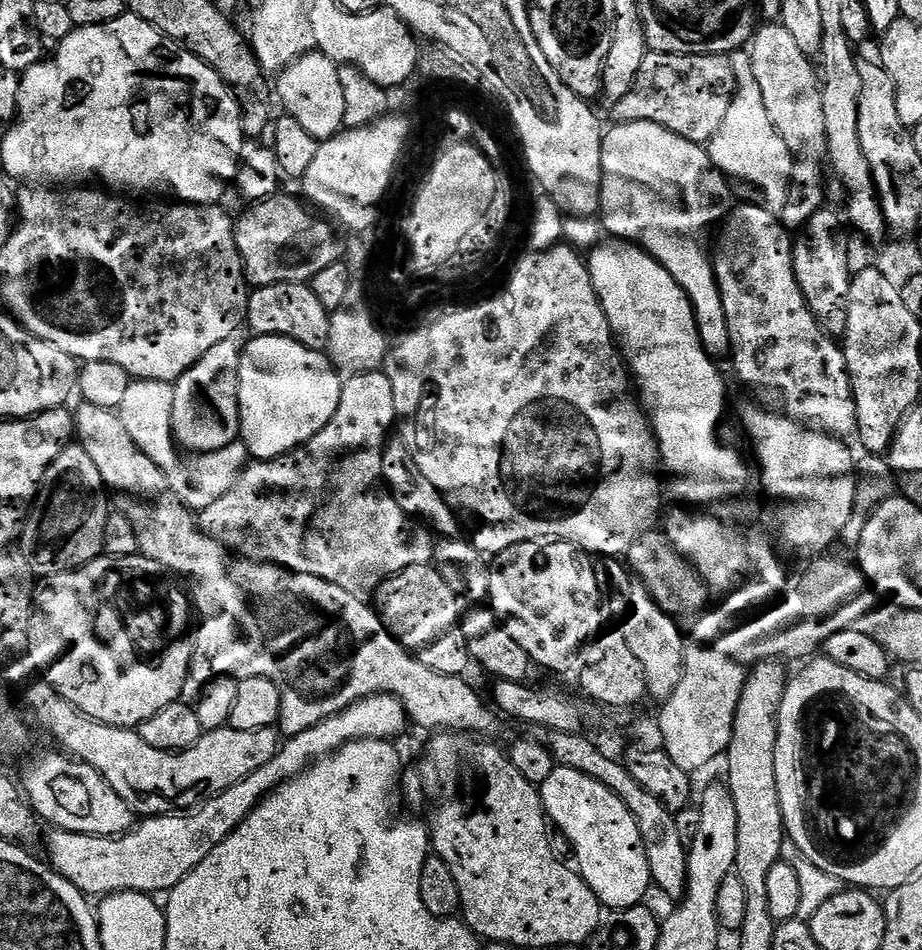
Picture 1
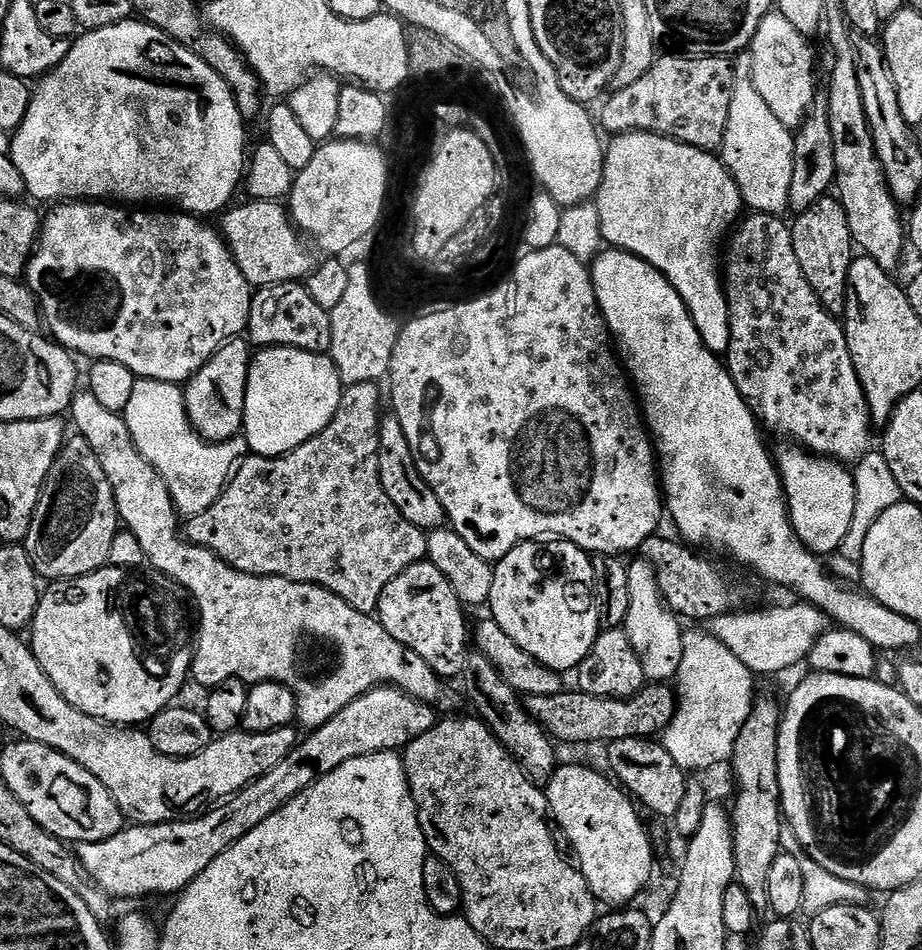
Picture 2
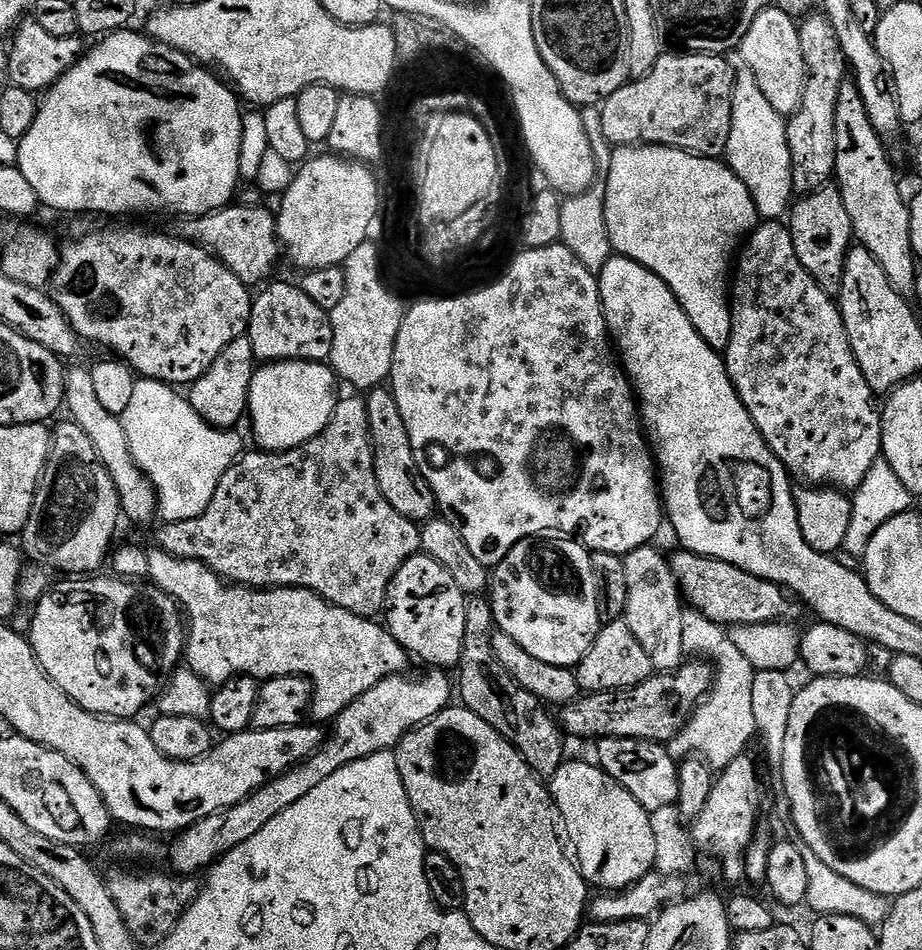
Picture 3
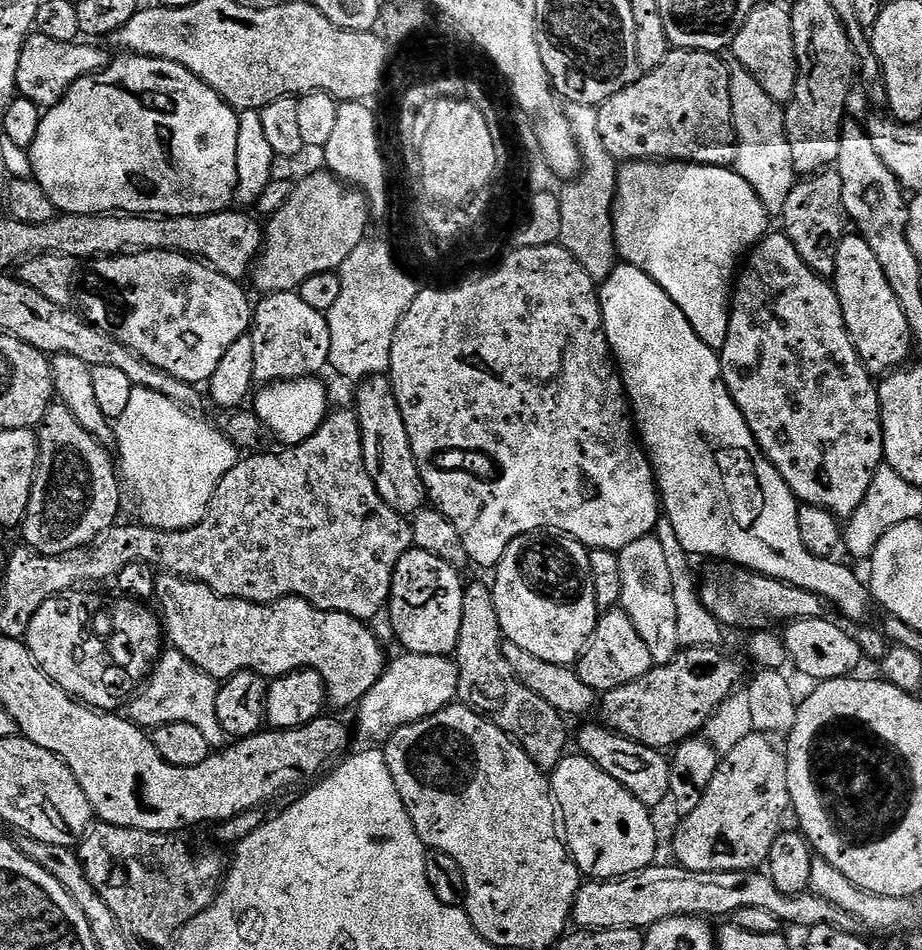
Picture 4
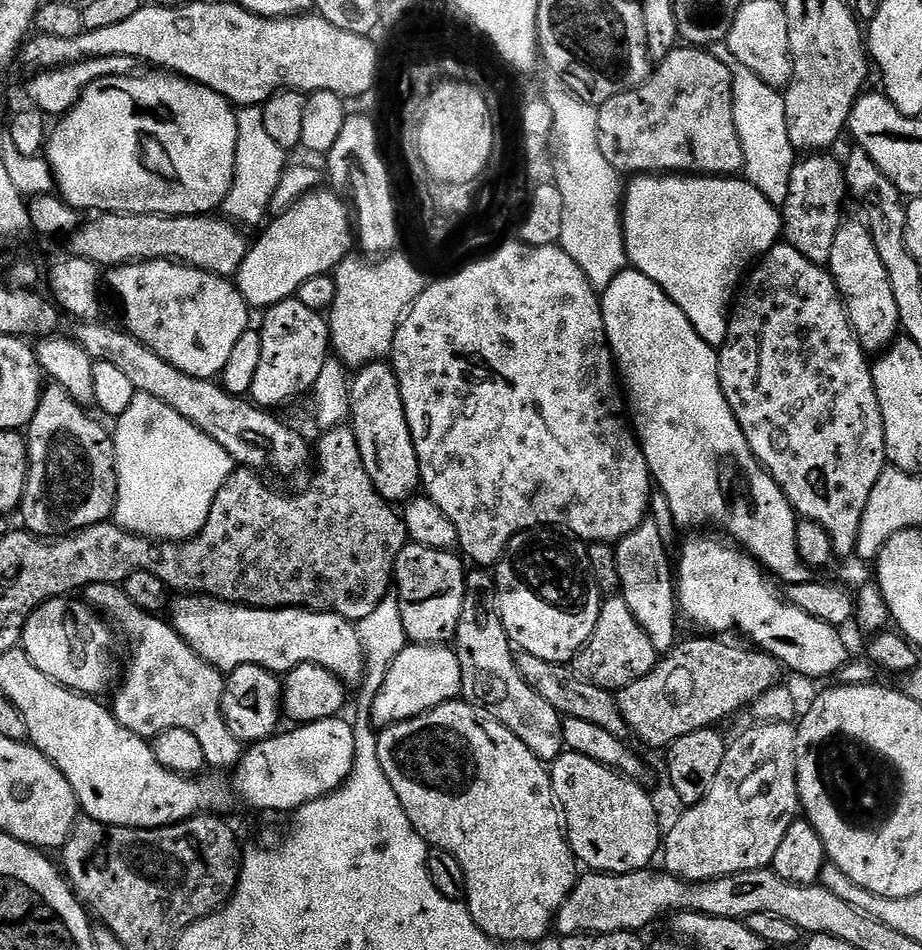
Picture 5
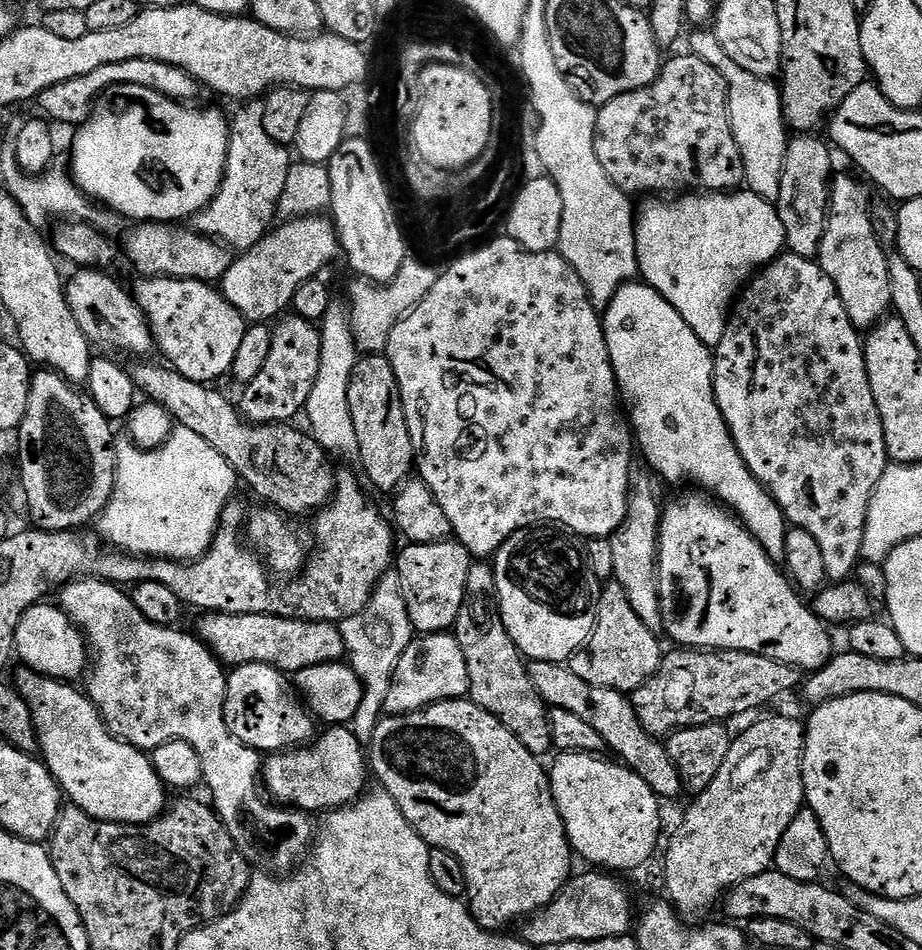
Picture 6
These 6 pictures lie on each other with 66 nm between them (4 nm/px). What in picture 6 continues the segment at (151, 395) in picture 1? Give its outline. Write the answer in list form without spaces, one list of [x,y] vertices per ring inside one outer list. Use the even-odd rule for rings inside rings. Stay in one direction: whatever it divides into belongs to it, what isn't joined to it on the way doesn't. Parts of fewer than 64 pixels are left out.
[[[179,426],[173,427],[168,441],[157,448],[139,448],[131,439],[123,439],[114,444],[116,481],[110,502],[98,517],[99,539],[131,556],[181,562],[205,556],[216,536],[222,510],[238,485],[230,462],[194,430]]]

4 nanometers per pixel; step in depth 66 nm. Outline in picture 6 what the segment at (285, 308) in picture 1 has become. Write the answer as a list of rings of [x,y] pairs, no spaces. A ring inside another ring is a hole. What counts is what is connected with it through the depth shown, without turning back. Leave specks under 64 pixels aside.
[[[285,315],[272,328],[270,354],[262,366],[262,374],[257,374],[254,382],[243,385],[241,392],[244,393],[238,399],[238,407],[244,419],[252,424],[286,424],[295,421],[295,416],[299,412],[301,415],[308,407],[310,390],[314,390],[314,378],[318,378],[321,362],[320,328],[301,316]]]

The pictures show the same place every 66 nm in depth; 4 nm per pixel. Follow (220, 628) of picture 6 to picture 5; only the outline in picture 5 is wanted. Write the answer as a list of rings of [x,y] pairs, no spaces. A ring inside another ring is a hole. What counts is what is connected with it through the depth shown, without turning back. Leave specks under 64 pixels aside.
[[[180,594],[171,601],[170,623],[176,633],[210,666],[227,674],[238,666],[262,666],[267,672],[287,674],[303,664],[317,664],[334,673],[346,686],[364,679],[364,651],[355,623],[333,612],[312,612],[308,608],[250,608],[228,604],[207,594]]]

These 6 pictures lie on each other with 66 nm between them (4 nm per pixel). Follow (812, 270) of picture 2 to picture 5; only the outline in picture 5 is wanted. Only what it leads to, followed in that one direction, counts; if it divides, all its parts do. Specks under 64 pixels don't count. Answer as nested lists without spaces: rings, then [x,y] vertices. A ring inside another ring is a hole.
[[[808,154],[797,159],[796,167],[790,174],[790,194],[786,194],[786,202],[782,206],[782,236],[802,258],[810,258],[810,262],[821,266],[827,265],[830,249],[834,246],[834,234],[838,234],[844,208],[840,203],[849,195],[848,183],[844,180],[844,169],[841,161],[836,161],[832,154]]]

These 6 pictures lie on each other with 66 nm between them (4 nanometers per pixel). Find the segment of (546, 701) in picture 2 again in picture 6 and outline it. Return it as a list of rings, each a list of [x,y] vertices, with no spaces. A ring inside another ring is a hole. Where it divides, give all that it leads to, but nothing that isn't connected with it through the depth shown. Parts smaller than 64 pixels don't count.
[[[672,650],[663,657],[660,668],[638,690],[630,693],[632,706],[638,714],[638,722],[650,735],[667,738],[680,728],[718,724],[731,721],[731,716],[744,716],[787,692],[801,687],[802,672],[792,664],[774,662],[774,658],[766,658],[749,652],[722,652],[719,650]]]

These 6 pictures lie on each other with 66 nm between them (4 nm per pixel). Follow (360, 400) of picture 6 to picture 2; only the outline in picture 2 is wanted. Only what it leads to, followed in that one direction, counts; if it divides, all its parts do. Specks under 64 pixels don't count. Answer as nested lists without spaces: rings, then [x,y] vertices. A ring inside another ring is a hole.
[[[395,414],[385,415],[380,422],[379,480],[387,497],[398,507],[406,522],[425,530],[445,527],[446,517],[442,510],[442,502],[438,502],[438,494],[430,490],[426,478],[422,478],[422,474],[416,469],[410,442],[406,442],[404,424]]]

